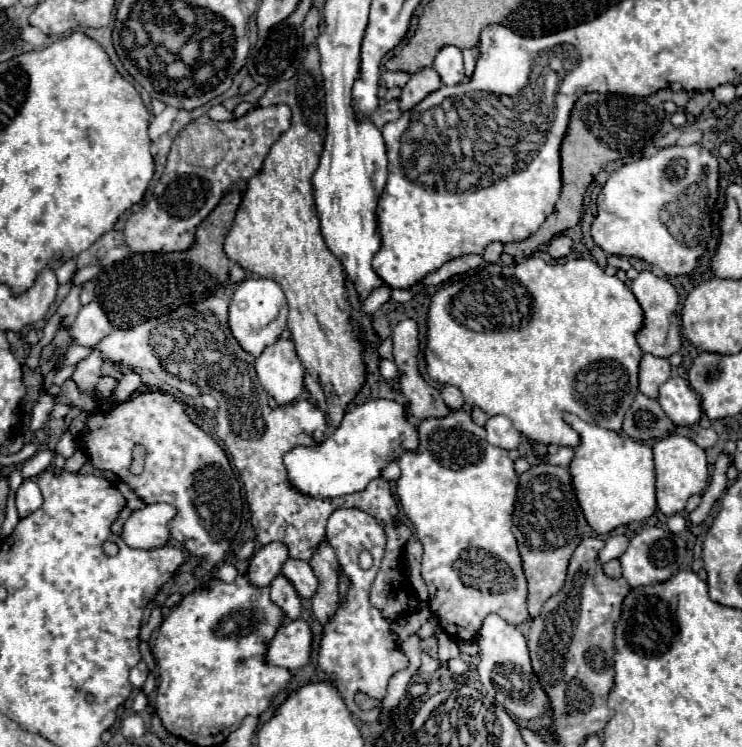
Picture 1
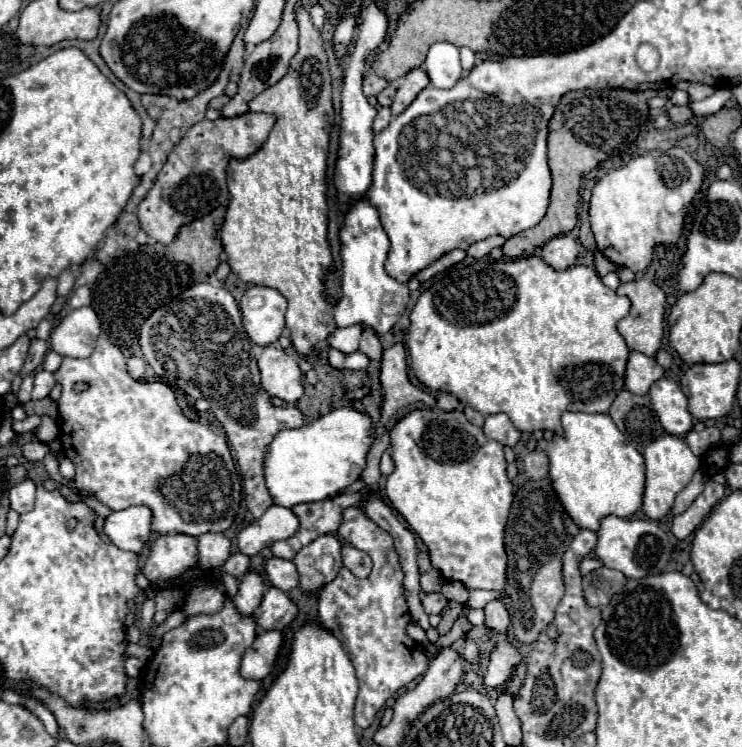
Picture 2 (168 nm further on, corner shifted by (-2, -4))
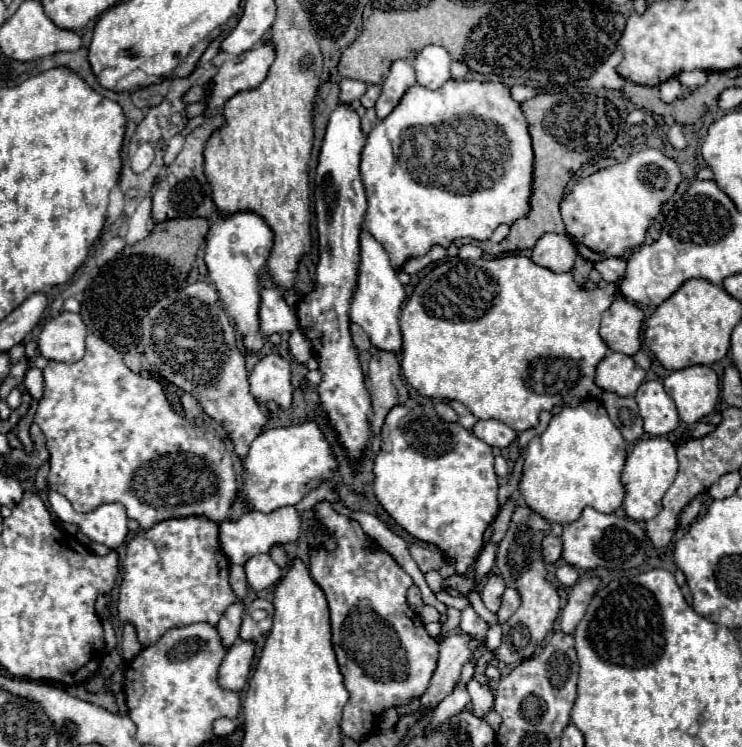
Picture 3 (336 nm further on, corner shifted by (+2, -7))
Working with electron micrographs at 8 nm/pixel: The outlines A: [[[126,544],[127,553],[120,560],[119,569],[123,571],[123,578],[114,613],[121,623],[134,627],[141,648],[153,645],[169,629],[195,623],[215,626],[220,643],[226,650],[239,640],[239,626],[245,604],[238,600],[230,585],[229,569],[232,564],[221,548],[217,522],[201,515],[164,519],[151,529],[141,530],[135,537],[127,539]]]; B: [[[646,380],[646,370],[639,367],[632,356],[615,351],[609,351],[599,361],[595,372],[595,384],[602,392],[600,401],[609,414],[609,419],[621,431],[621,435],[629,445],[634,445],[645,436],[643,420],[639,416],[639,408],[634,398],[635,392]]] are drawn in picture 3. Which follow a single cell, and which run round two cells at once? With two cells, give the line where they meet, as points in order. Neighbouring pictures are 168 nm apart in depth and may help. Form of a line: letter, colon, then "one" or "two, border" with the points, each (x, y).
A: two, border (238, 602), (233, 602), (224, 611), (215, 625)
B: two, border (602, 392), (611, 391), (621, 396), (633, 396)

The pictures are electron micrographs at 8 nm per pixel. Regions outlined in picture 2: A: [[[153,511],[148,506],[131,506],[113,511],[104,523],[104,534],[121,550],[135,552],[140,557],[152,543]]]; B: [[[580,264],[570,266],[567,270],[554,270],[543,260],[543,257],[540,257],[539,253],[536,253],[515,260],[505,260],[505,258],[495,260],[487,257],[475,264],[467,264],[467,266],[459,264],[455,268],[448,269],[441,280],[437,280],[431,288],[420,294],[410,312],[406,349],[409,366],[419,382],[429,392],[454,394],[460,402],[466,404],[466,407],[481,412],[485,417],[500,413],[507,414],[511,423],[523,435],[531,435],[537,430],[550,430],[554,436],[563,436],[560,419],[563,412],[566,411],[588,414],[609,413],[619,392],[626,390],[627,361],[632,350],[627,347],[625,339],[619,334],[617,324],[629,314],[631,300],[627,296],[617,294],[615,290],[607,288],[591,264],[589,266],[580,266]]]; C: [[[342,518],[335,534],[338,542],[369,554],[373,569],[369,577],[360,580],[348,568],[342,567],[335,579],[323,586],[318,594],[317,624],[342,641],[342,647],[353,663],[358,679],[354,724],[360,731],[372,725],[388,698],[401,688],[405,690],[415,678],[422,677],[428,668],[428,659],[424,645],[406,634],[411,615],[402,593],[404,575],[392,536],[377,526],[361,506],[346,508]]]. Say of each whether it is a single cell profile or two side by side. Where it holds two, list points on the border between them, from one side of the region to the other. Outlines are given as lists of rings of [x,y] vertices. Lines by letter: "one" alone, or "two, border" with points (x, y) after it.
A: one
B: one
C: one

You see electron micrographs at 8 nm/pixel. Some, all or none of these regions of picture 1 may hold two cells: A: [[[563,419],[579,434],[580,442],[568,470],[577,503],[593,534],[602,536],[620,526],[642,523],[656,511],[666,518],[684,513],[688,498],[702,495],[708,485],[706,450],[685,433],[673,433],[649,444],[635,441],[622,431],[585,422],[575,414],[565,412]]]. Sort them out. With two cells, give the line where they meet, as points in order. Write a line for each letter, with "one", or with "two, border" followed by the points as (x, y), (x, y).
A: two, border (651, 444), (654, 465), (654, 498), (657, 510)

